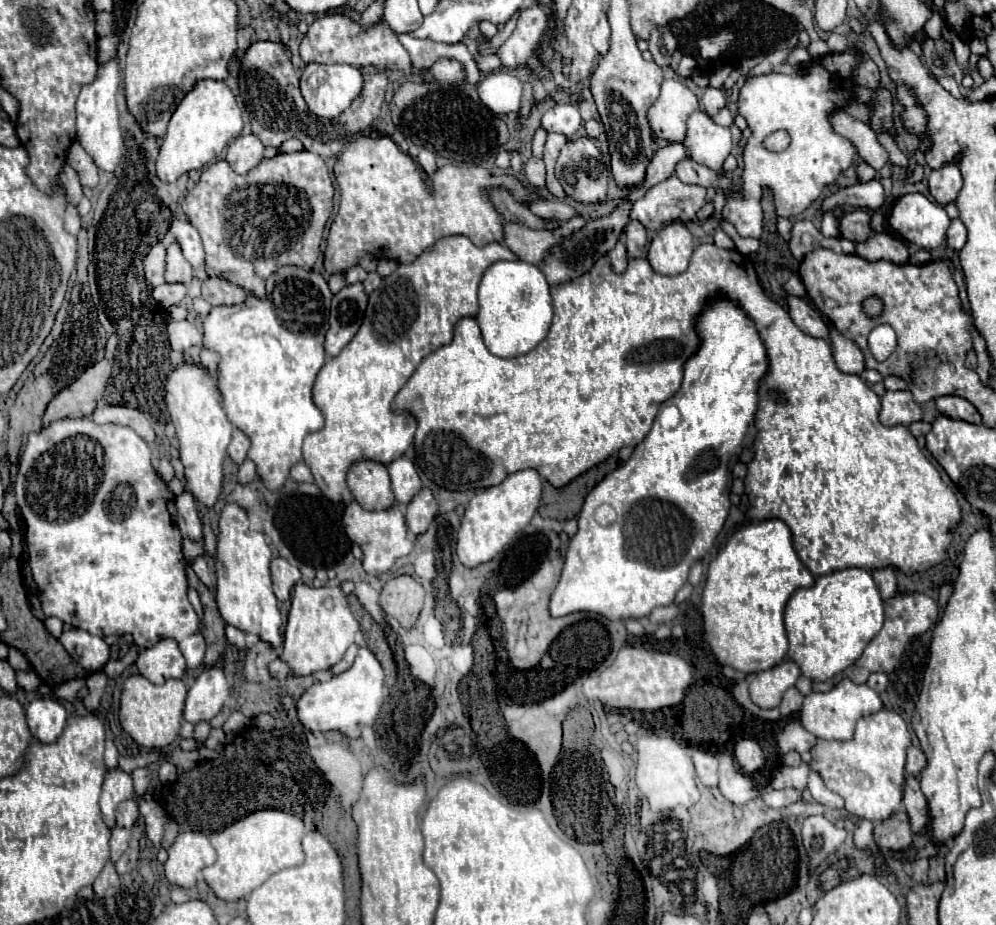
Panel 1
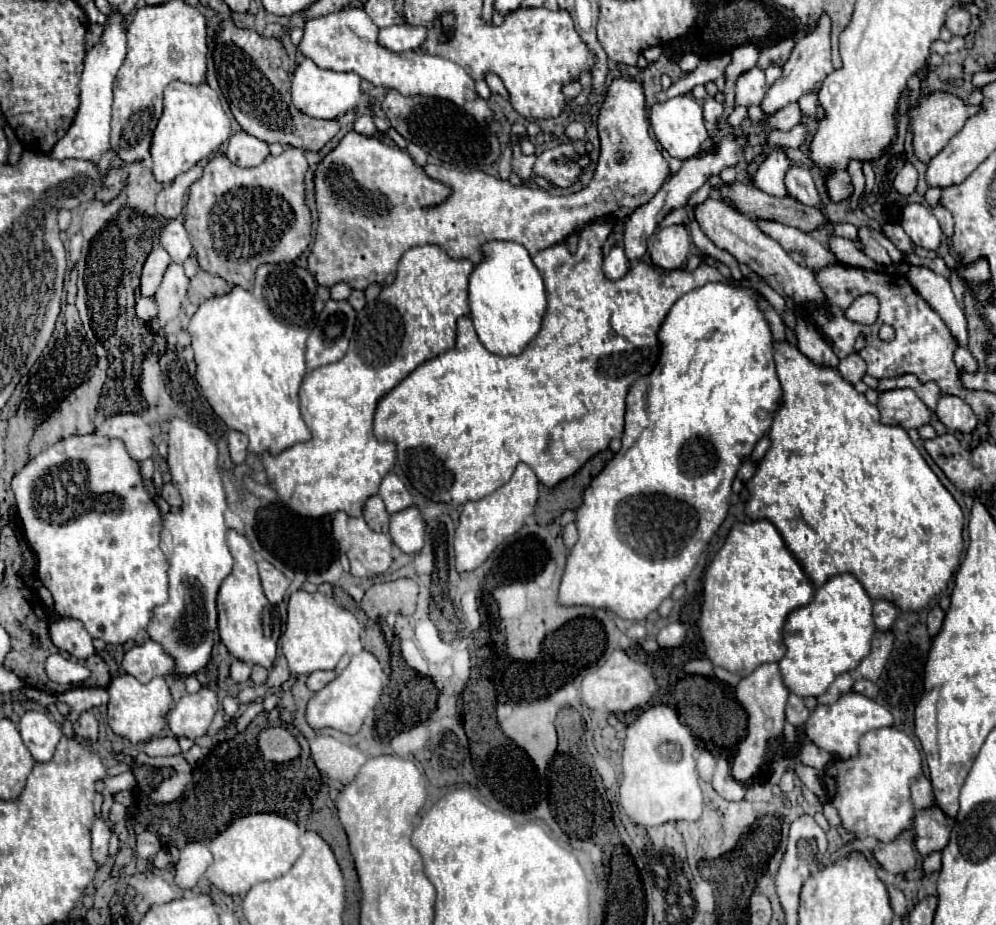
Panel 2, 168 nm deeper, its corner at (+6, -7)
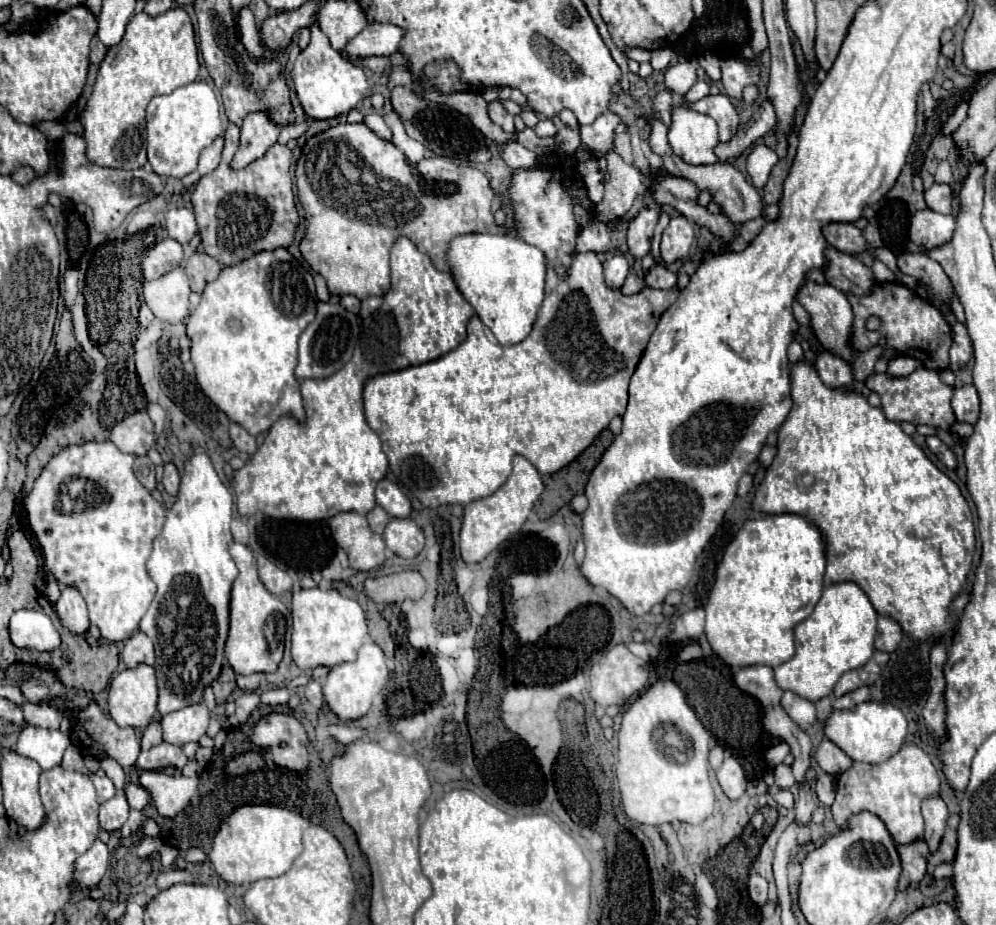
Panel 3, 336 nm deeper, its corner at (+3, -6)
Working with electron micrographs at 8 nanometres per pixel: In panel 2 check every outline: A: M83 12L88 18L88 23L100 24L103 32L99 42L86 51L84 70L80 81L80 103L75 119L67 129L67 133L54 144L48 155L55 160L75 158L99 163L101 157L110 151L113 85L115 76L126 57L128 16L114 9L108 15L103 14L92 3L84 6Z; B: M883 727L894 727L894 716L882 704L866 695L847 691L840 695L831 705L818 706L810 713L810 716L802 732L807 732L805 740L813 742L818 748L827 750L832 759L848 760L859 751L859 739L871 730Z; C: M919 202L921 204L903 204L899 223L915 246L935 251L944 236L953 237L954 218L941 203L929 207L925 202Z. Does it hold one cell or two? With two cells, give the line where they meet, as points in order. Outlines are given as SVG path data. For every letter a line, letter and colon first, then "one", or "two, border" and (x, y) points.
A: one
B: one
C: two, border (930, 207), (929, 209), (944, 235)

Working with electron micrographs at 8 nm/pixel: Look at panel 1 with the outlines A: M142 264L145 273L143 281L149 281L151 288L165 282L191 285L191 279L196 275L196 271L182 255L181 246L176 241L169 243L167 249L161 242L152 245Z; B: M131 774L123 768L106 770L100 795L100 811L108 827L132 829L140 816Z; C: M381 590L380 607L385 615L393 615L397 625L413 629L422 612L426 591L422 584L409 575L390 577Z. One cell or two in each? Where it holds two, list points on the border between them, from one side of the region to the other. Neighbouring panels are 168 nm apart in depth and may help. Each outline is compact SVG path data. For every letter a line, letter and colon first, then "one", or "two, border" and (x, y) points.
A: two, border (166, 249), (163, 273), (165, 281)
B: two, border (134, 800), (132, 798), (125, 799), (115, 808), (116, 825)
C: one

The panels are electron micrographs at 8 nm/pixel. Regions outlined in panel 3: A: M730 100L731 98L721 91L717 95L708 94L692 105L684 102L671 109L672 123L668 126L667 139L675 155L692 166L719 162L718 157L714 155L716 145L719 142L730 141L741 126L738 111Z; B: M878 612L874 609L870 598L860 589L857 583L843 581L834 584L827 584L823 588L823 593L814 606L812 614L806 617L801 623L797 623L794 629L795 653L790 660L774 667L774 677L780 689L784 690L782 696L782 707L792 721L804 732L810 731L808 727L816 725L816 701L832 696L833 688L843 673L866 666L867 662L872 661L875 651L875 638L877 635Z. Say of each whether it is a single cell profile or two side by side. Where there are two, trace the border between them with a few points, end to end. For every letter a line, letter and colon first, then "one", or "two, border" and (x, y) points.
A: two, border (692, 105), (694, 109), (705, 112), (715, 122), (719, 141)
B: two, border (784, 691), (791, 690), (813, 702)

